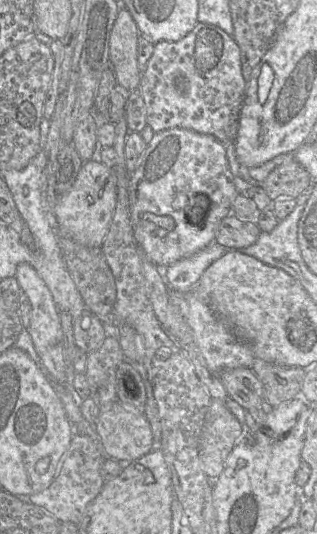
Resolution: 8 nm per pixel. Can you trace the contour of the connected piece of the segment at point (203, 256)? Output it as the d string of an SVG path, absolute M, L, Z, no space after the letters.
M214 241L194 255L163 269L168 288L185 295L188 294L197 285L205 270L228 251L235 251L235 249Z

